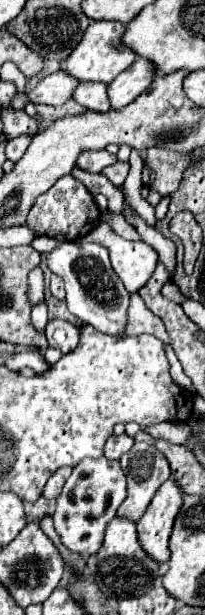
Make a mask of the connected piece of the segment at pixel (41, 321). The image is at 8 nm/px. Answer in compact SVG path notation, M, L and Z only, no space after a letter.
M42 301L40 304L35 305L31 310L31 321L34 327L40 331L44 332L46 325L48 323L48 310L46 302Z

